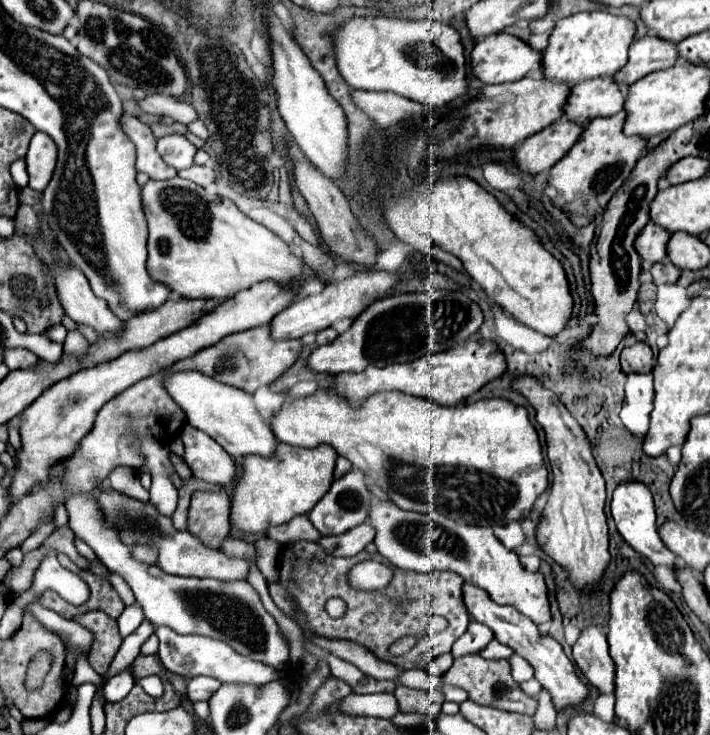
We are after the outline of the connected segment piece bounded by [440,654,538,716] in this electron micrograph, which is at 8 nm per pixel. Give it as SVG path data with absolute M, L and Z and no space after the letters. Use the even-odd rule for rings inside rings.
M478 654L462 656L462 658L454 660L450 670L440 680L442 680L442 684L458 686L458 688L466 690L468 698L480 706L492 706L492 708L500 708L500 710L508 710L508 712L524 712L528 716L534 716L534 712L538 708L538 702L532 696L524 694L520 684L512 678L508 660L486 660Z

